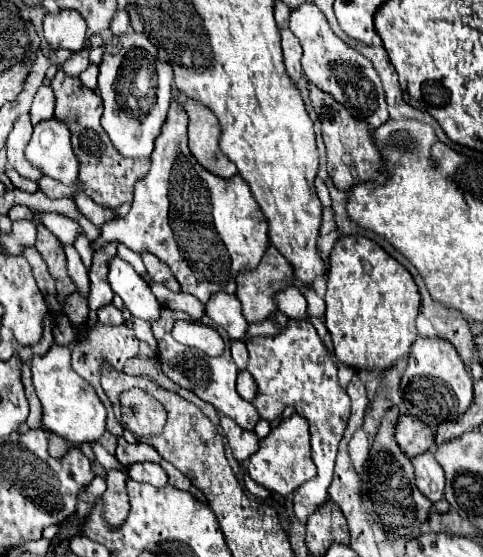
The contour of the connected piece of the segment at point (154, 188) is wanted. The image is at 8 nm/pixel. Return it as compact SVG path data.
M180 104L170 106L168 118L162 126L160 136L156 138L154 152L150 156L152 168L150 172L136 182L132 208L124 218L110 220L102 226L100 236L92 242L92 250L100 250L110 242L122 242L134 252L152 252L164 264L170 266L176 280L180 282L182 292L196 296L202 304L210 300L216 292L234 294L236 292L236 276L242 270L252 270L262 260L268 244L268 228L264 228L264 220L260 220L260 208L252 200L252 192L248 192L248 184L240 180L240 174L232 178L220 178L200 166L188 150L186 138L188 118Z

